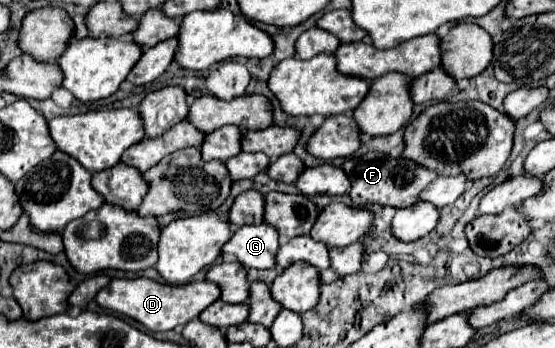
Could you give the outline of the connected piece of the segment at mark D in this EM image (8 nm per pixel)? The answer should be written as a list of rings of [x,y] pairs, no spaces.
[[[112,279],[98,295],[96,303],[98,307],[130,317],[144,325],[148,331],[170,331],[176,325],[186,325],[190,319],[198,317],[210,303],[214,303],[220,297],[218,285],[212,285],[210,281],[192,281],[184,285],[168,285],[168,283],[156,283],[150,279]]]

